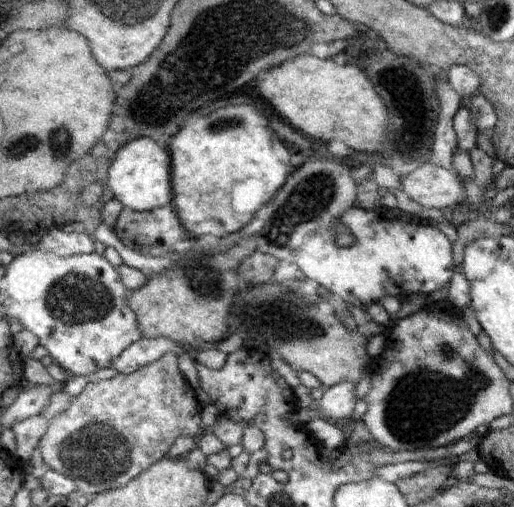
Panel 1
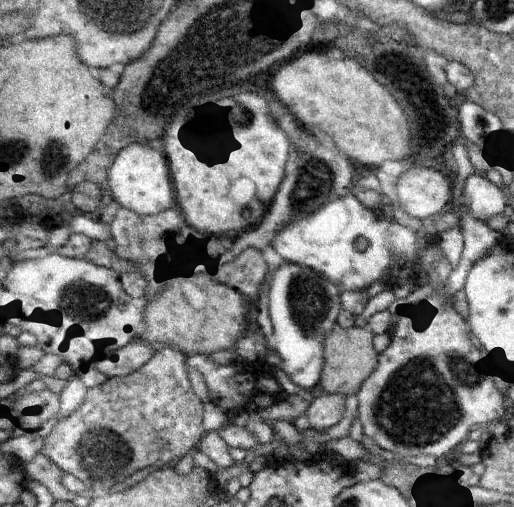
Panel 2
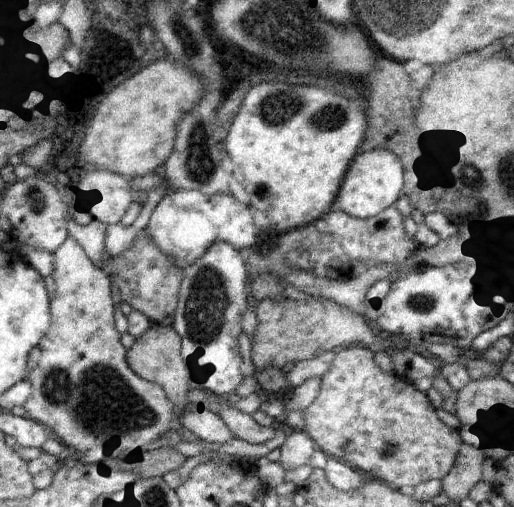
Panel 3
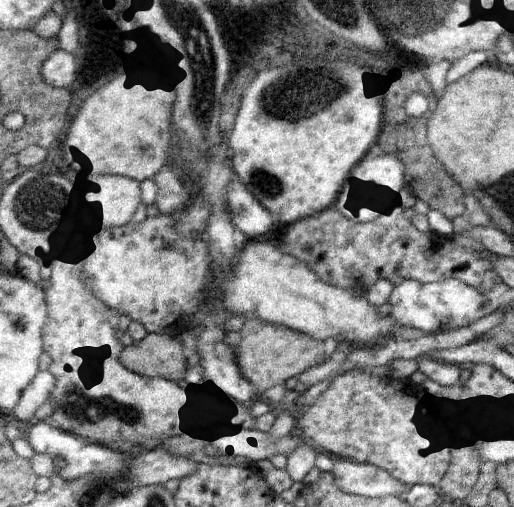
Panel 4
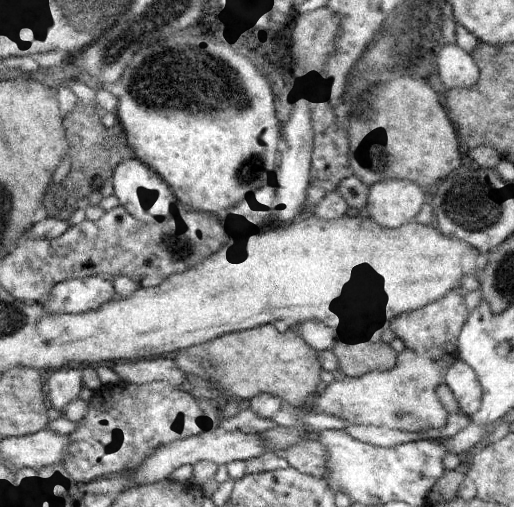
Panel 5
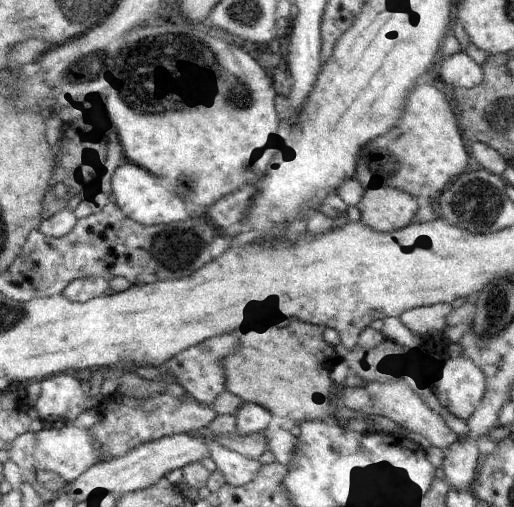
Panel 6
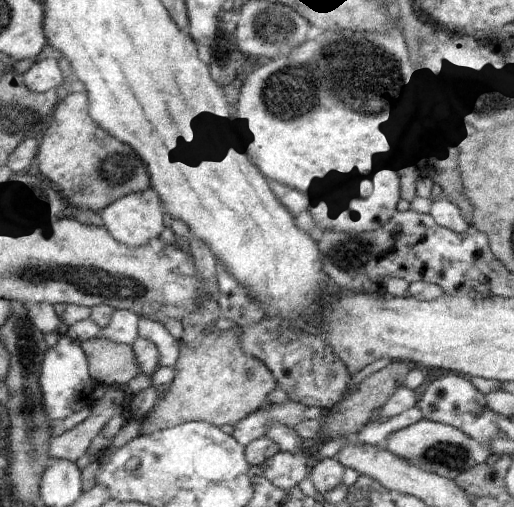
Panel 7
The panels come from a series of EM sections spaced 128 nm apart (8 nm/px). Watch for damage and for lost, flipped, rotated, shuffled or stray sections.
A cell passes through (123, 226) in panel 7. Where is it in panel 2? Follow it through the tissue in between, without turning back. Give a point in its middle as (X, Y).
(424, 192)

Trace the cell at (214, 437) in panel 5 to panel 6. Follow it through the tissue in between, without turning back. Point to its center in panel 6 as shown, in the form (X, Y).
(141, 469)

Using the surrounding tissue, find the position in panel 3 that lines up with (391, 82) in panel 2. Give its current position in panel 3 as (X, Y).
(122, 82)

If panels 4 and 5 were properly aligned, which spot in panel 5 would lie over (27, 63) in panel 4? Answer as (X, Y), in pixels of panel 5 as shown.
(486, 63)

